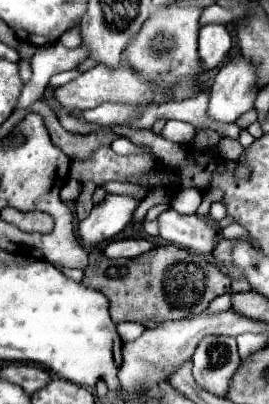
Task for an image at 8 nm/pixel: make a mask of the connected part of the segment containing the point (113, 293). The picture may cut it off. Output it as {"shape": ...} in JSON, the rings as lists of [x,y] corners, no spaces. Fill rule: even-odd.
{"shape":[[[172,244],[156,246],[130,260],[108,260],[102,250],[94,248],[90,250],[90,264],[82,284],[100,290],[110,300],[110,316],[116,324],[128,320],[148,328],[154,328],[160,322],[188,318],[190,314],[202,314],[216,296],[250,290],[246,280],[232,280],[206,256],[192,254]]]}

